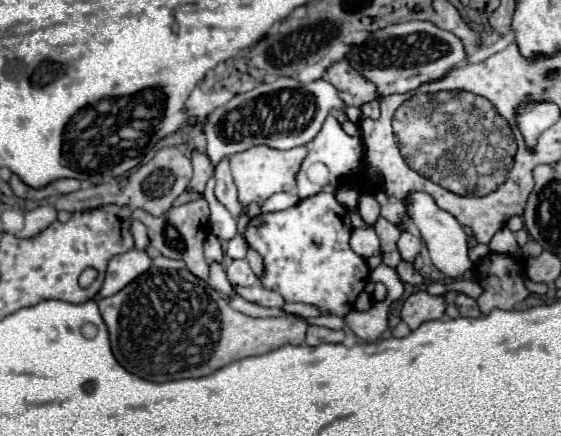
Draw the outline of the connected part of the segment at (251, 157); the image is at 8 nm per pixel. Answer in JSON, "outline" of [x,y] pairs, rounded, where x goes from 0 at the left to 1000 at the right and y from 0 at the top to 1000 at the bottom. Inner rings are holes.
{"outline":[[[460,333],[460,337],[446,337],[442,346],[431,346],[431,351],[421,351],[421,356],[410,360],[417,420],[424,429],[424,456],[435,475],[431,489],[421,498],[428,539],[439,530],[439,516],[446,511],[442,479],[439,479],[446,466],[467,470],[488,443],[524,438],[528,401],[531,401],[538,369],[545,365],[545,356],[549,356],[545,337],[524,337],[524,342],[513,342],[513,346],[496,346],[496,342],[485,342],[485,337],[474,337],[474,333]]]}

